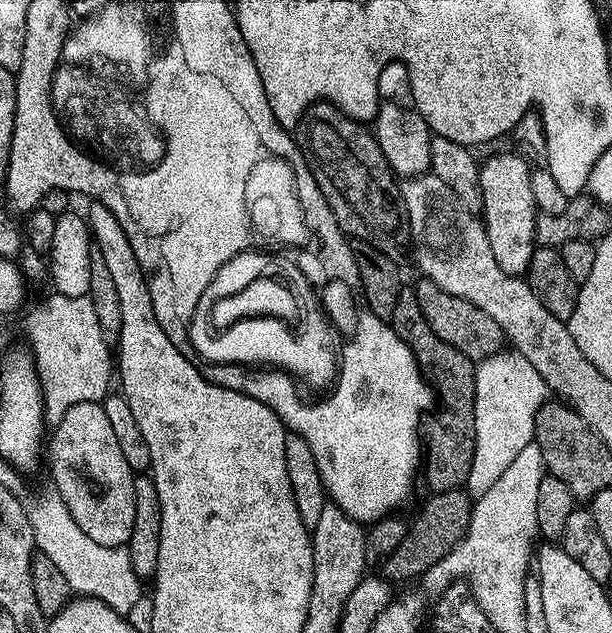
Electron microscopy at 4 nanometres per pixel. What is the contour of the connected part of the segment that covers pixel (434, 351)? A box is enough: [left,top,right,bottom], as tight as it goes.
[390,289,476,493]

